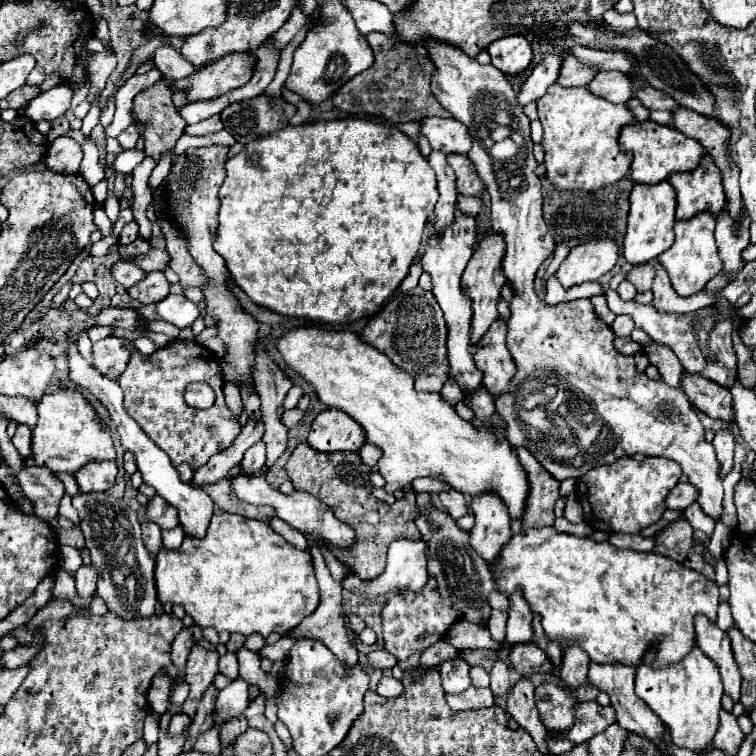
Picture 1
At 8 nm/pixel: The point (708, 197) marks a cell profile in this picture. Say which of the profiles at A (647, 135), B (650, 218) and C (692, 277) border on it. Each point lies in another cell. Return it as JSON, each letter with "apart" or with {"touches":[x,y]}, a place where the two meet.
{"A":{"touches":[690,170]},"B":{"touches":[676,197]},"C":{"touches":[697,213]}}

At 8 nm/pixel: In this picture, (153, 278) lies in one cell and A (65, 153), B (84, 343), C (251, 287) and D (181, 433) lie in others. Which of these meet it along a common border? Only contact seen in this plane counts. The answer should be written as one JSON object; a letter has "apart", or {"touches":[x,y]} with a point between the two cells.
{"A":"apart","B":"apart","C":"apart","D":"apart"}

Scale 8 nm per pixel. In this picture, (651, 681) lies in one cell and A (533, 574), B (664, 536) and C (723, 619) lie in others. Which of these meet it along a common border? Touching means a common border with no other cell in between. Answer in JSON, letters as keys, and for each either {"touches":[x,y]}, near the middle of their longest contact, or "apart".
{"A":{"touches":[656,657]},"B":"apart","C":"apart"}

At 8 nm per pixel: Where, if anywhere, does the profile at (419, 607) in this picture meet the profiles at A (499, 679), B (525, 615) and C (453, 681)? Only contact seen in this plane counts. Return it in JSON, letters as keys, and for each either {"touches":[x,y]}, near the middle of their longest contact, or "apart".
{"A":"apart","B":"apart","C":"apart"}

